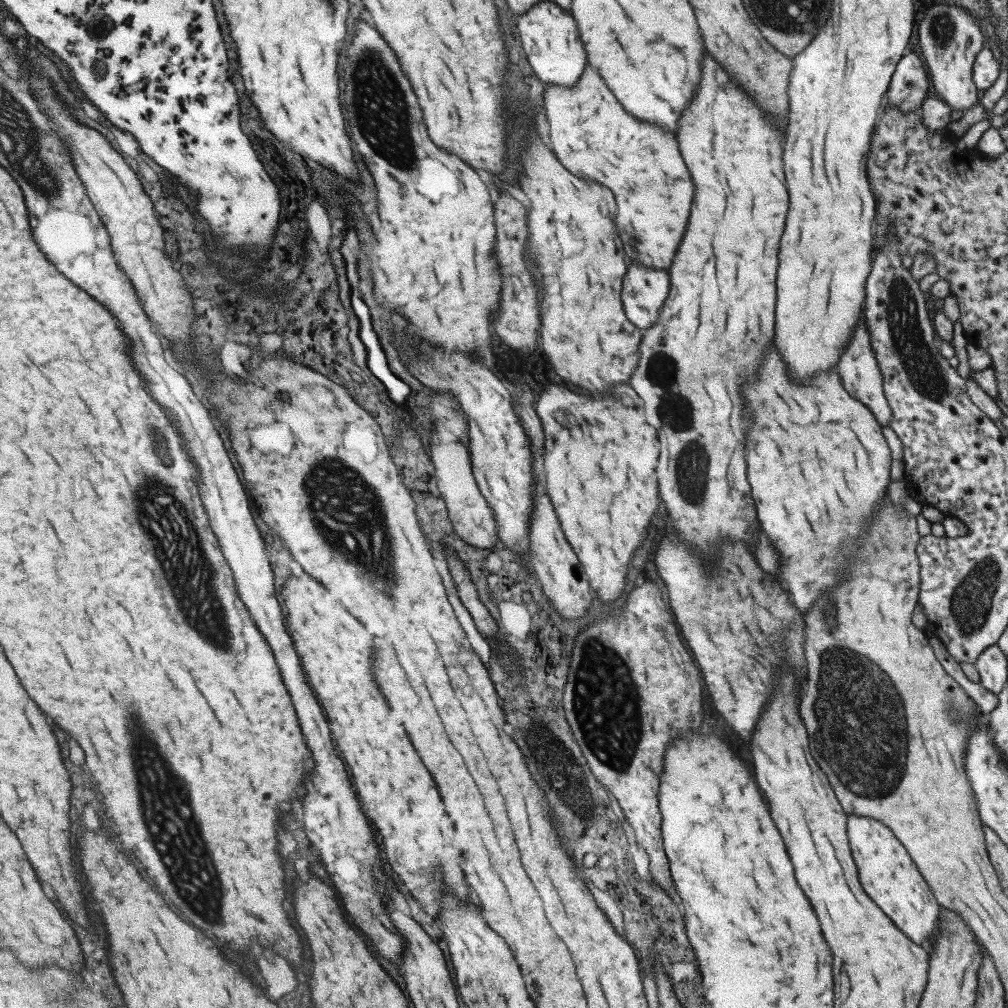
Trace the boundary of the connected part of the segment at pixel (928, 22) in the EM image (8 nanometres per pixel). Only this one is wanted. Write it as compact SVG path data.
M934 4L927 8L922 20L917 26L917 40L921 56L927 66L928 80L931 81L933 90L939 94L939 99L946 102L952 111L965 112L973 104L979 102L980 92L972 81L972 65L976 54L983 49L983 36L974 18L961 7L950 4Z

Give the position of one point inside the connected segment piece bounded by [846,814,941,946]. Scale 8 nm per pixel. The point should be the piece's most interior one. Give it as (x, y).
(889, 878)

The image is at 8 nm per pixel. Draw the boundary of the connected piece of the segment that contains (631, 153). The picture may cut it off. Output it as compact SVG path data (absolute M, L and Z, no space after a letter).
M589 64L585 65L573 86L560 87L544 83L542 97L545 118L551 126L549 140L555 158L559 158L559 162L574 175L593 178L613 192L617 206L615 228L627 261L667 271L685 232L685 222L693 198L693 184L677 152L674 134L667 129L639 122L636 118L631 118L625 110L621 110L621 103Z

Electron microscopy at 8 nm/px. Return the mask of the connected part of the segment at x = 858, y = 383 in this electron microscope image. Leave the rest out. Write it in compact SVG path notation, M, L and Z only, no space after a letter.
M864 318L856 322L856 327L852 330L846 345L840 352L835 371L839 375L840 382L847 394L868 408L881 427L886 426L892 417L891 409L888 407L882 392L882 376L870 345L870 334L865 327Z

